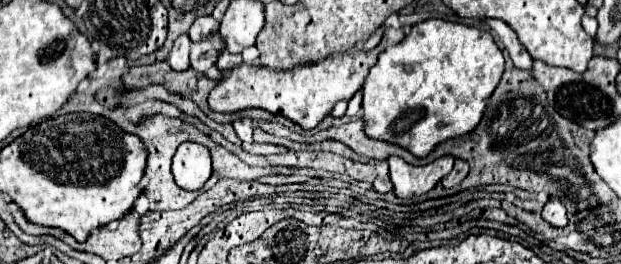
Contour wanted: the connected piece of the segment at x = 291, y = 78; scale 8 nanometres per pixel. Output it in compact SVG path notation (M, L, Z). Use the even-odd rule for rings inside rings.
M385 28L381 44L373 50L365 52L355 46L347 52L337 52L319 62L299 64L289 70L269 70L265 66L253 66L243 62L227 70L225 78L219 80L219 84L211 90L209 108L213 112L239 112L247 108L261 108L271 114L281 114L289 118L303 130L313 130L339 100L349 102L355 96L355 92L361 88L361 82L365 80L365 72L369 72L369 68L377 62L377 56L385 48L399 44L403 36L403 30Z

